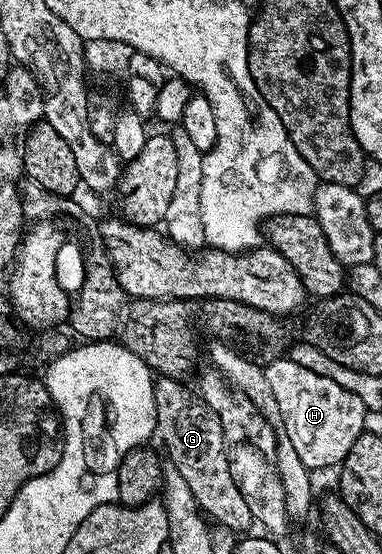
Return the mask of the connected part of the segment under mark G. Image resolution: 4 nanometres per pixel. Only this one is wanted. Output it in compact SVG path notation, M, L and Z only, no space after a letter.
M166 377L153 383L157 437L161 438L166 448L169 463L189 485L201 513L237 534L245 533L253 526L254 519L230 476L225 421L219 411L209 408L204 399L194 394L189 396L182 385L179 379Z

